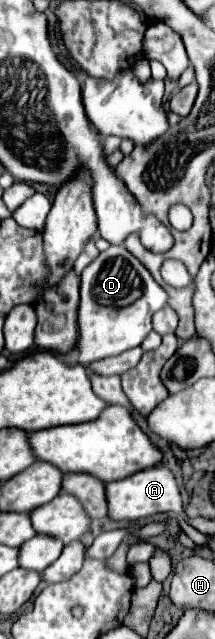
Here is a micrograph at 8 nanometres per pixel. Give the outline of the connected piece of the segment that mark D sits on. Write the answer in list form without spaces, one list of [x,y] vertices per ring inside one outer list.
[[[109,246],[81,272],[75,362],[85,366],[139,346],[151,332],[151,316],[163,306],[167,306],[167,292],[153,280],[149,270],[125,246]]]

